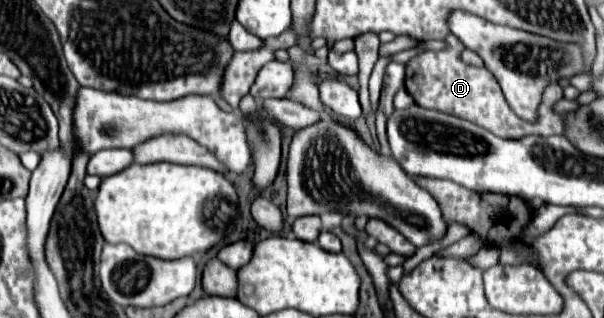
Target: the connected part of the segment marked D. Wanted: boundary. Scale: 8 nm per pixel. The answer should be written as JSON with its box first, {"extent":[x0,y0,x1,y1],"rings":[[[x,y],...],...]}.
{"extent":[406,34,564,138],"rings":[[[448,34],[444,38],[444,44],[446,44],[444,50],[422,52],[406,64],[406,90],[410,92],[416,104],[420,104],[422,108],[442,110],[446,114],[454,114],[464,120],[470,120],[500,138],[524,138],[530,134],[538,134],[538,136],[562,134],[560,116],[552,112],[554,102],[558,102],[564,96],[563,89],[558,83],[550,83],[544,88],[536,122],[522,120],[508,106],[492,72],[488,72],[486,68],[474,68],[460,58],[464,44],[454,34]]]}

